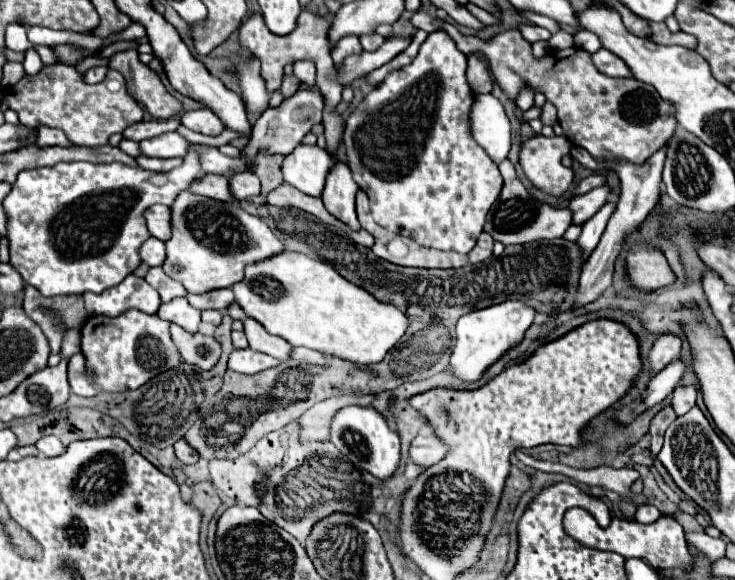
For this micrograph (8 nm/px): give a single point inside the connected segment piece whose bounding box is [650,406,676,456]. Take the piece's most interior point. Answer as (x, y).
(661, 421)

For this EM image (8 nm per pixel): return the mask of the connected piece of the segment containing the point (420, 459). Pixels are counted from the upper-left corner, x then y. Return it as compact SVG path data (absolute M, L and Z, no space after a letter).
M418 434L410 444L410 460L418 466L430 466L442 460L446 446L434 434Z

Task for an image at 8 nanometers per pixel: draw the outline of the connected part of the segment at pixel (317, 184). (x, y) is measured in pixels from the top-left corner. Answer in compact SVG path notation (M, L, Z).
M298 144L282 162L282 174L288 184L304 194L320 196L332 156L318 144Z

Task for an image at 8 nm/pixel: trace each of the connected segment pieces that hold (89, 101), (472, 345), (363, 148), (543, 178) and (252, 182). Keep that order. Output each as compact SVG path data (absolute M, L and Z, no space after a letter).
M64 64L42 66L36 76L26 74L18 84L4 90L2 104L16 110L20 124L24 126L36 128L38 124L44 124L50 128L60 128L72 144L92 148L108 144L108 138L114 132L122 132L126 126L142 120L142 108L128 94L120 72L108 70L102 82L88 84L84 82L84 74Z
M508 300L492 308L482 308L464 314L456 324L456 346L452 350L450 370L458 374L462 380L468 382L478 380L490 364L494 364L508 348L512 348L522 340L526 328L532 322L534 322L534 310L526 304L520 304L518 300Z
M434 30L428 34L428 38L424 40L424 44L420 46L420 52L418 56L404 68L388 74L384 78L384 82L372 90L356 108L354 112L350 114L348 122L346 122L346 152L348 152L348 166L354 174L354 180L358 182L358 186L368 194L370 198L370 210L372 210L372 218L376 224L380 224L382 228L394 232L394 234L400 234L400 236L406 236L406 238L412 238L414 242L418 242L420 246L428 246L428 248L436 248L436 250L454 250L454 252L460 252L460 254L468 254L480 232L482 232L482 226L484 226L484 220L486 220L486 214L490 210L490 206L494 204L494 200L498 198L500 190L502 190L502 176L500 176L500 170L498 166L490 160L490 156L472 140L468 128L470 128L470 106L474 102L474 94L466 82L466 56L456 48L456 42L448 36L446 30Z
M534 136L520 146L519 161L526 178L550 196L562 196L574 184L574 170L561 164L572 144L564 136Z
M244 172L230 176L230 190L236 200L246 200L252 198L254 194L260 194L260 186L256 186L256 174Z

